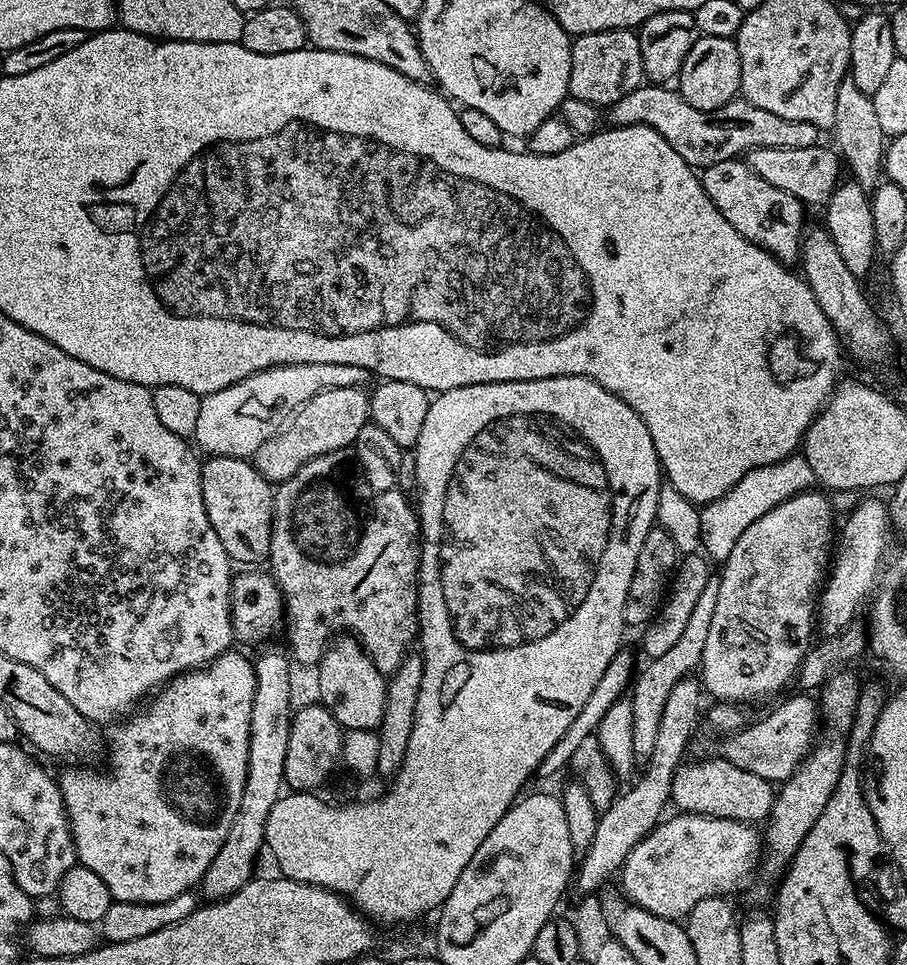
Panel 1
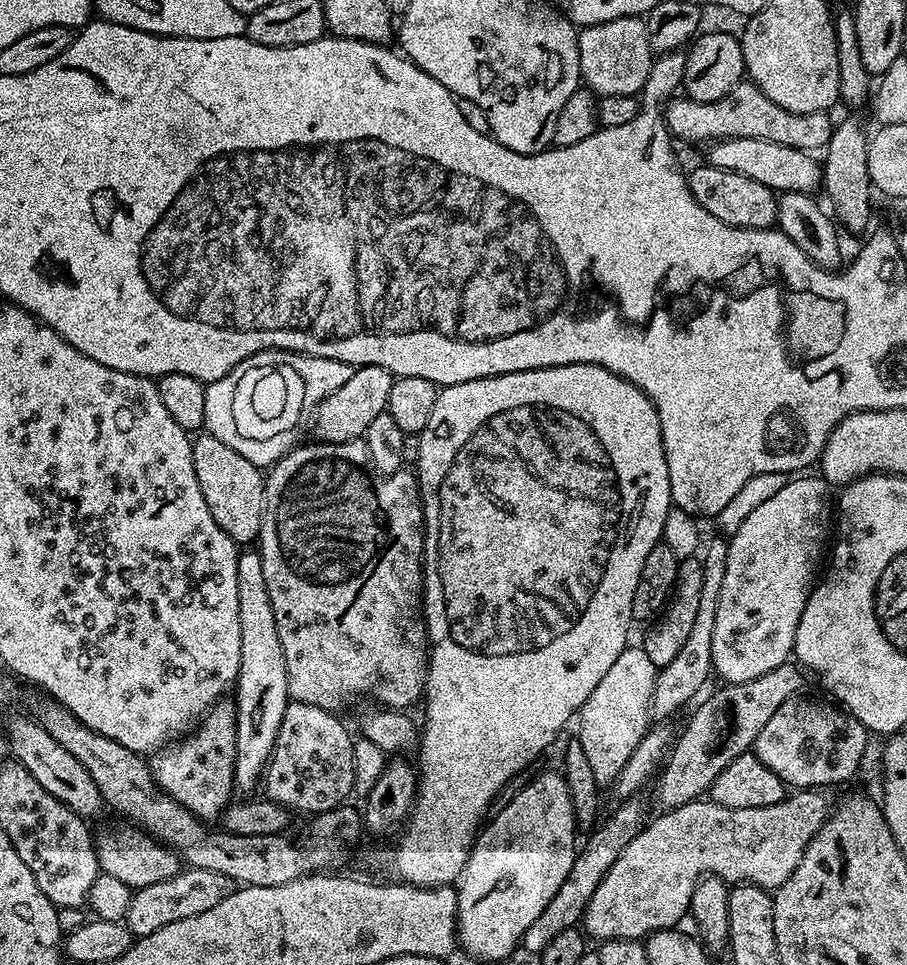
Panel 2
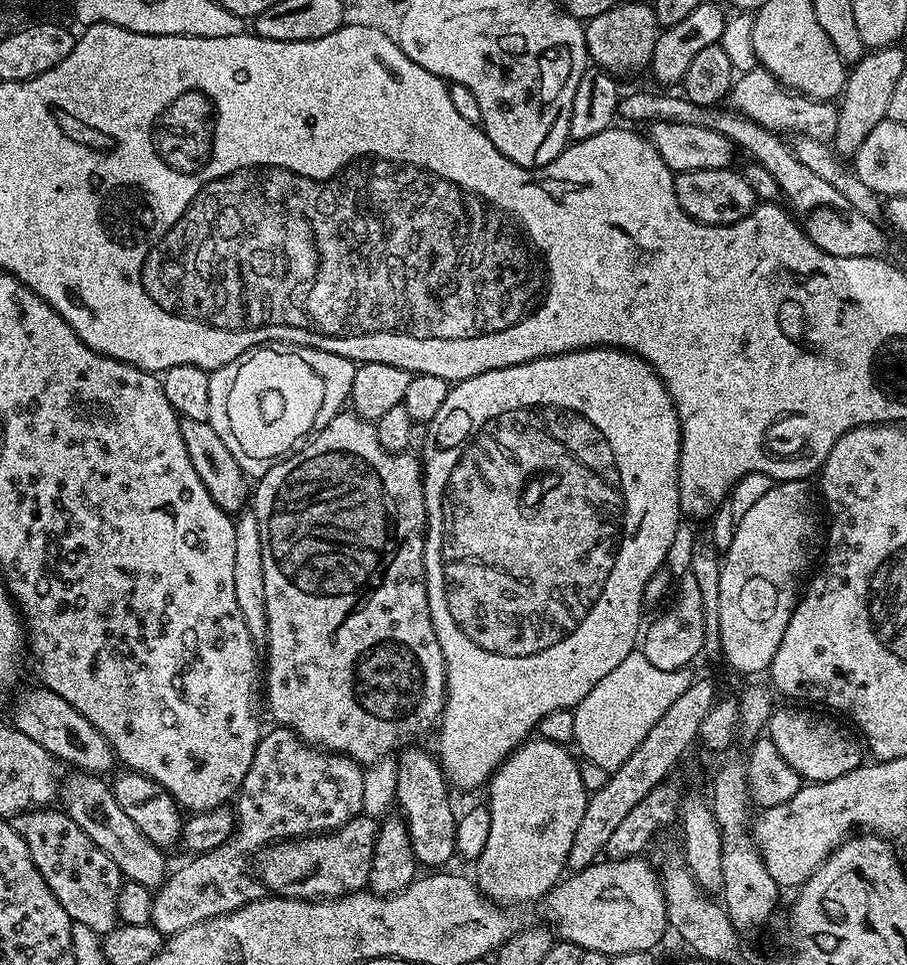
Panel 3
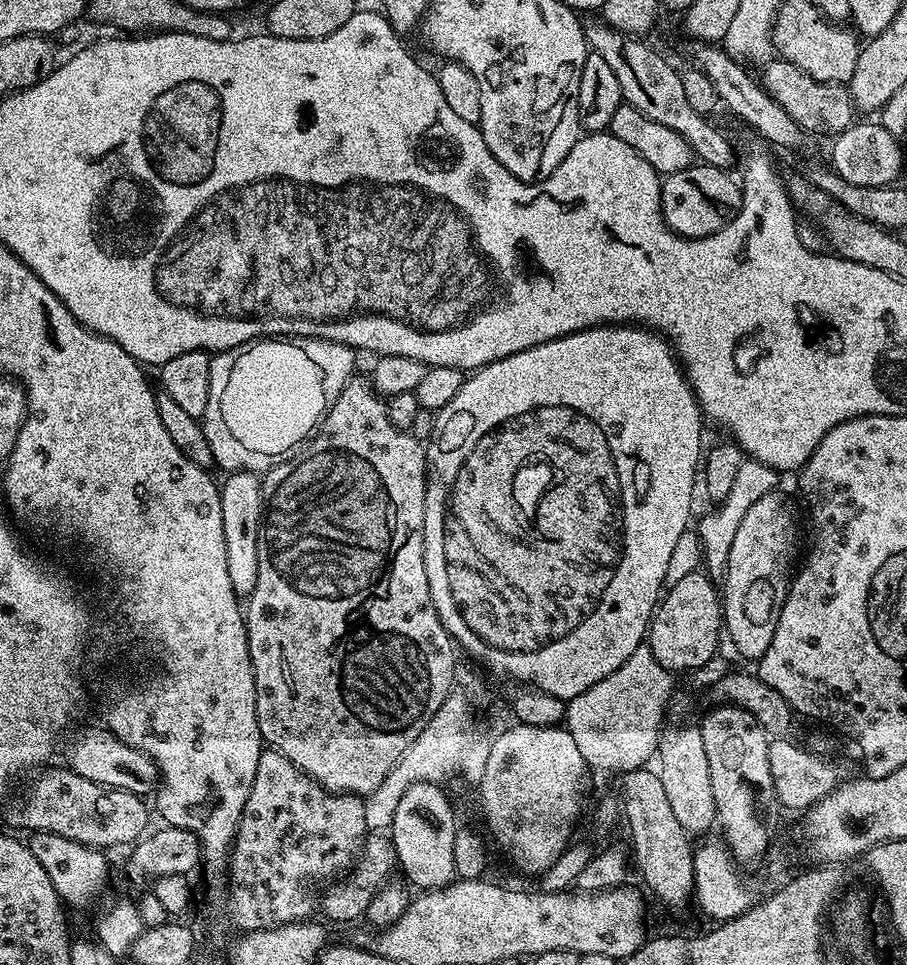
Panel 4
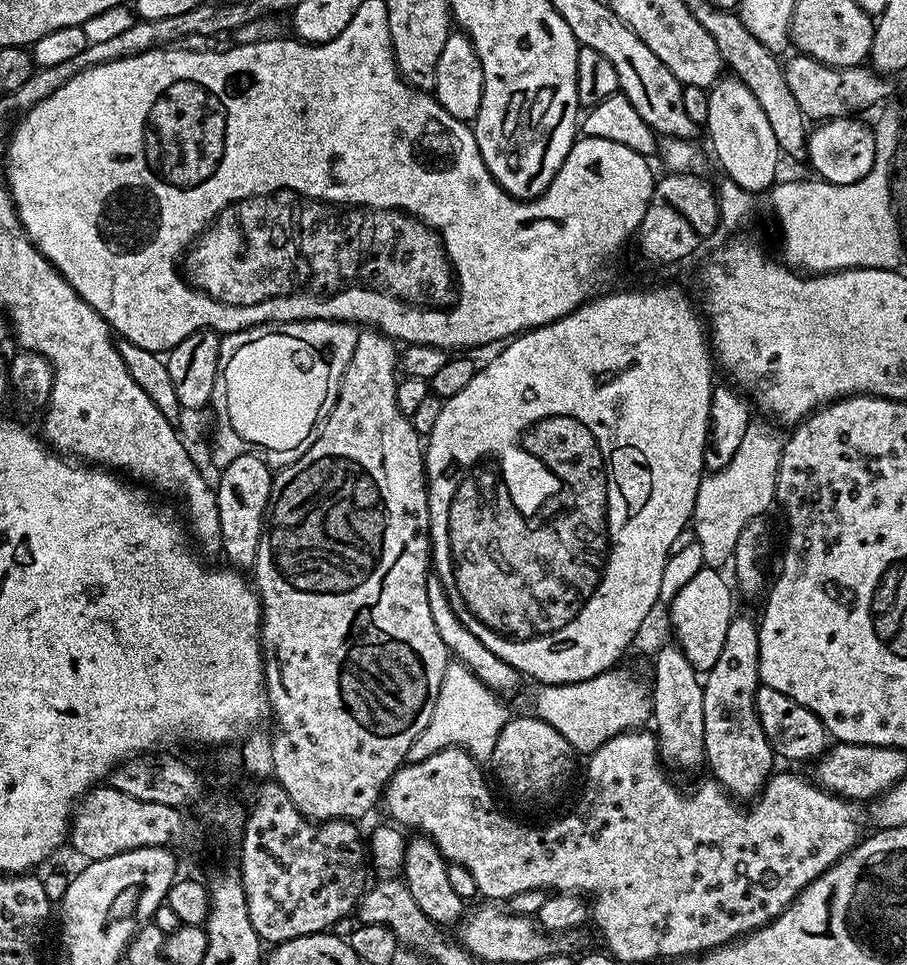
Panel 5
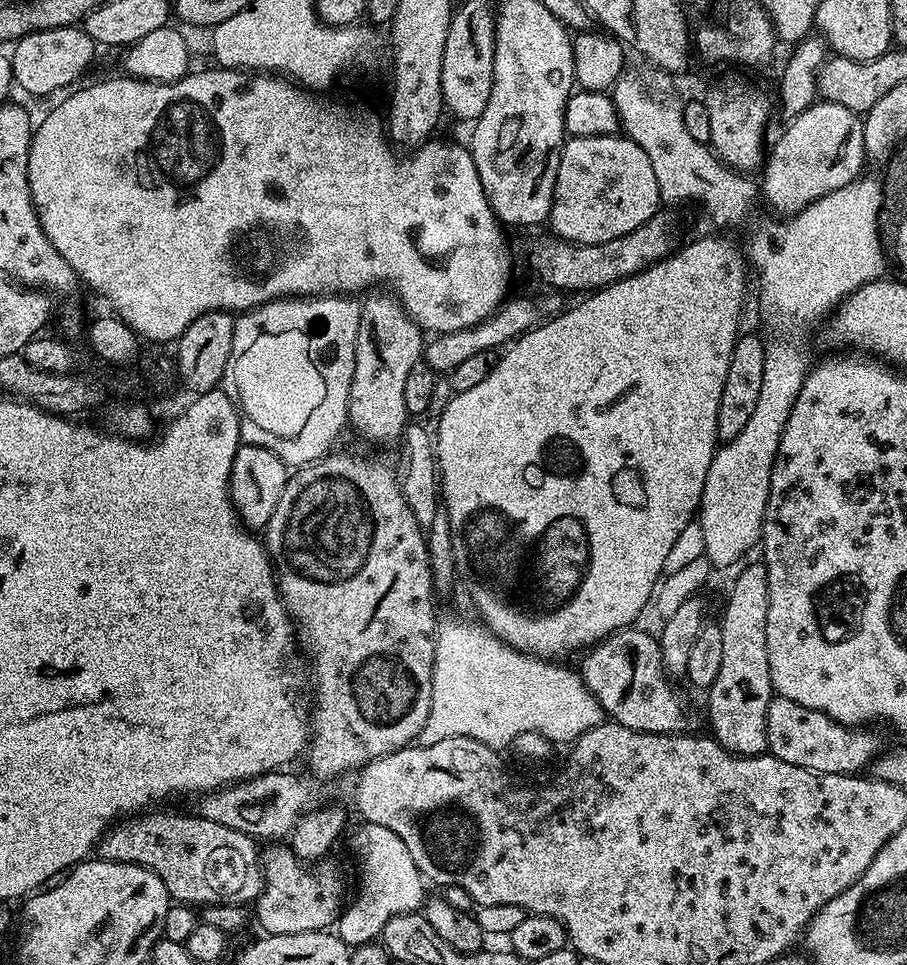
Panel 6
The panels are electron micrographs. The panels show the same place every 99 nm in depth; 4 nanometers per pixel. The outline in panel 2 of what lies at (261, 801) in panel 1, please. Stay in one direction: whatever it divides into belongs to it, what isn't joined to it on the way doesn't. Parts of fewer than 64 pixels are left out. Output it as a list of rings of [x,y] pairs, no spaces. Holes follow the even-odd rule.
[[[244,550],[238,555],[238,626],[242,626],[242,662],[238,666],[238,678],[234,685],[236,706],[236,753],[234,754],[234,778],[237,789],[245,788],[252,794],[263,777],[274,742],[278,742],[278,730],[282,727],[282,714],[286,714],[290,701],[286,678],[286,654],[282,654],[282,642],[278,639],[278,622],[274,622],[274,606],[270,606],[270,594],[266,591],[266,578],[262,575],[262,558],[259,551]]]

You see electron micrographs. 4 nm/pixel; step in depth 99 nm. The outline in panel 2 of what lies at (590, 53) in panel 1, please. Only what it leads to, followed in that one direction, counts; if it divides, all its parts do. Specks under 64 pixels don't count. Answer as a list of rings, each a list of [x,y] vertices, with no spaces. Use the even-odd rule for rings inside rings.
[[[627,16],[581,27],[578,32],[578,54],[580,79],[587,91],[597,97],[606,94],[639,97],[644,92],[654,59],[647,19],[644,16]]]

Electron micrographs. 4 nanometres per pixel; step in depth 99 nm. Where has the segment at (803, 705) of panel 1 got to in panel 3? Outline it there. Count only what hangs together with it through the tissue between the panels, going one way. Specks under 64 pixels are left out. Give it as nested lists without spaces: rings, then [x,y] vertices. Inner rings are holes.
[[[804,706],[777,707],[766,727],[767,735],[771,736],[778,754],[786,758],[790,766],[800,775],[801,781],[817,784],[830,782],[830,778],[842,778],[842,774],[850,774],[862,763],[860,756],[861,741],[851,736],[839,719],[831,715],[819,716],[819,711],[809,710]],[[805,708],[805,709],[804,709]],[[812,711],[812,712],[807,712]],[[836,719],[836,720],[831,720]],[[856,740],[857,741],[856,741]],[[860,743],[860,744],[859,744]]]

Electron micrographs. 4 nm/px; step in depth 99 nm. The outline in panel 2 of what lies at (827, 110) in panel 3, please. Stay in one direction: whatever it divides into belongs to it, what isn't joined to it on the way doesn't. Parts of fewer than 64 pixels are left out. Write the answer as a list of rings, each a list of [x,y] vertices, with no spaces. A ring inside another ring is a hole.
[[[741,82],[718,102],[694,102],[687,98],[673,98],[667,101],[662,115],[668,124],[668,131],[677,141],[689,140],[692,144],[704,144],[730,138],[762,138],[766,142],[778,142],[778,146],[790,146],[794,150],[819,153],[830,142],[834,120],[828,112],[798,114],[782,110],[758,86]]]

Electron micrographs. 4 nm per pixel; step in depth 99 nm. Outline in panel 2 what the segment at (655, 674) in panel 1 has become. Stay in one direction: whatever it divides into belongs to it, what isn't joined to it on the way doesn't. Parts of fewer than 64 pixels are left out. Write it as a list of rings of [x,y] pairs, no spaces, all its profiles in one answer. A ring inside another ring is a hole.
[[[717,536],[705,543],[702,552],[703,576],[701,601],[698,602],[697,617],[694,618],[694,627],[677,658],[668,662],[656,673],[654,694],[651,702],[651,719],[656,722],[671,721],[676,708],[690,701],[704,686],[713,673],[713,628],[717,617],[718,598],[721,597],[722,583],[726,574],[726,558],[729,556],[728,540]]]

